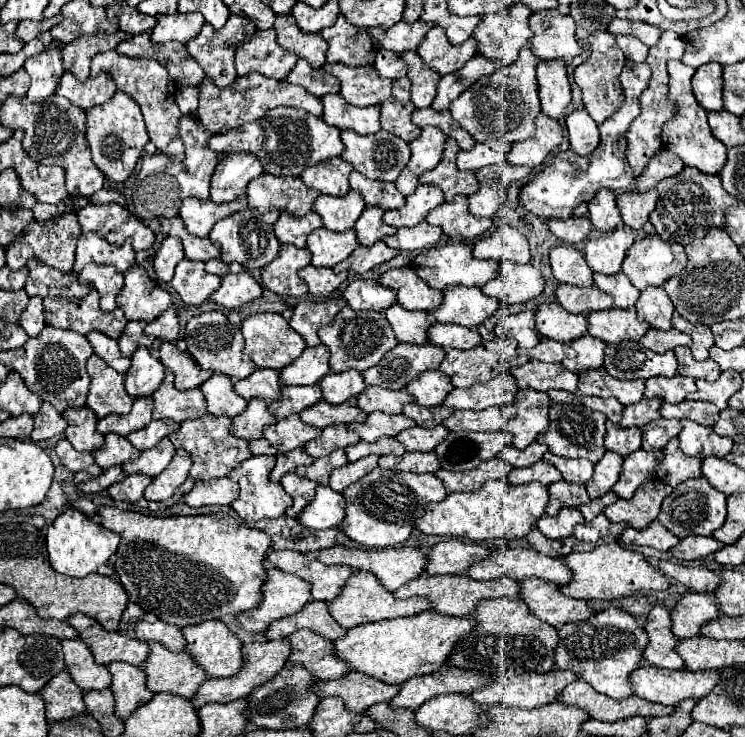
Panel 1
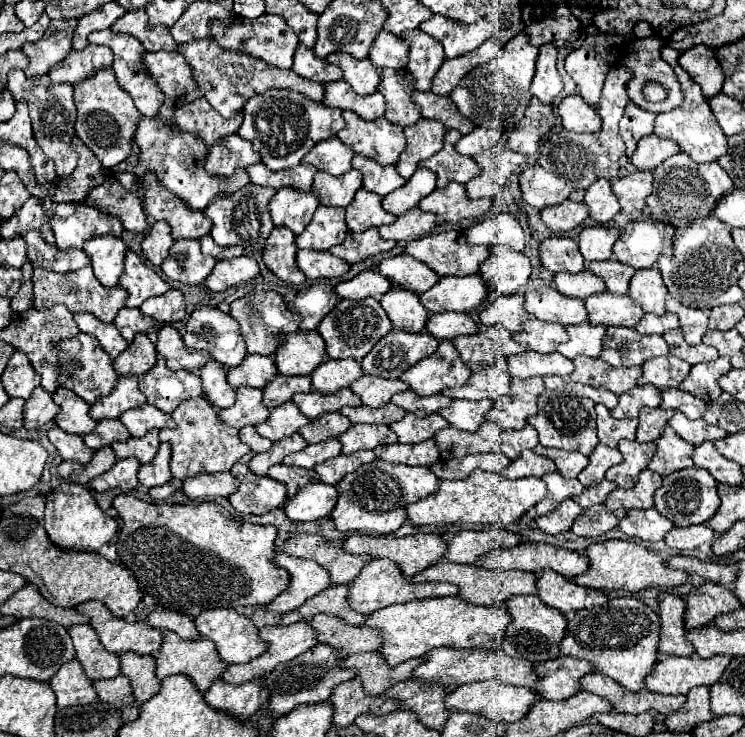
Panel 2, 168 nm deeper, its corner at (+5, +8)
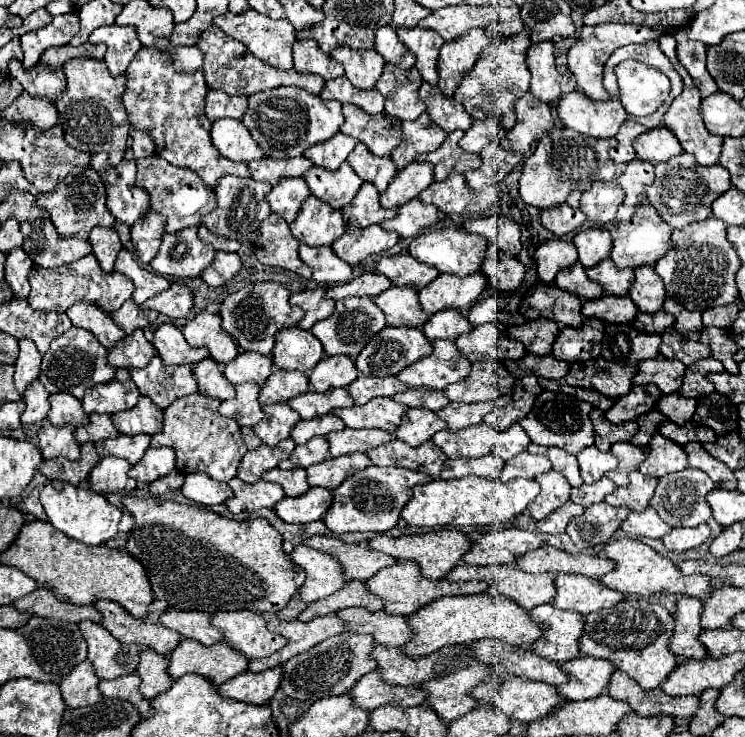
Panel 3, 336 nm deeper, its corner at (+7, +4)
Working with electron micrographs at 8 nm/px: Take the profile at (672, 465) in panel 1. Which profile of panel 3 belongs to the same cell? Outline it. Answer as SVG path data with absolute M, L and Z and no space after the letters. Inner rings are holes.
M657 432L651 442L649 442L649 456L647 460L641 464L639 472L647 474L647 476L655 476L661 478L669 472L675 470L683 470L687 468L687 452L683 446L675 444L673 440L667 440L661 432Z

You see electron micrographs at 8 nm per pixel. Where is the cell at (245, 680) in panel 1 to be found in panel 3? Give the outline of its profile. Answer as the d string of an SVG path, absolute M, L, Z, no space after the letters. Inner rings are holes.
M327 614L327 616L319 616L311 622L299 622L299 620L291 620L291 622L281 622L281 620L271 620L267 622L267 628L271 628L271 632L281 634L287 638L287 646L281 648L279 652L261 658L261 660L249 660L247 670L249 672L263 672L275 666L285 664L289 658L311 650L313 646L317 646L319 642L323 642L329 636L341 634L345 632L343 622L335 616L335 614Z

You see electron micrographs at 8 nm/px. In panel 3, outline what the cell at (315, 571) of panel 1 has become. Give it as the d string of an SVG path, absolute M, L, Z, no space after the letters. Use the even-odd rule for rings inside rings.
M311 536L303 544L309 548L315 548L319 552L327 552L329 556L335 556L343 568L343 578L345 580L369 580L375 572L379 572L385 566L395 564L391 556L371 550L365 544L347 544L335 538L327 536Z

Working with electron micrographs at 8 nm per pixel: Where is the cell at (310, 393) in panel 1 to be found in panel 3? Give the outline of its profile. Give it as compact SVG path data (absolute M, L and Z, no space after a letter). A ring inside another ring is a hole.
M277 370L263 384L259 394L259 404L267 406L275 402L287 402L289 398L305 394L307 390L309 390L309 380L303 372Z

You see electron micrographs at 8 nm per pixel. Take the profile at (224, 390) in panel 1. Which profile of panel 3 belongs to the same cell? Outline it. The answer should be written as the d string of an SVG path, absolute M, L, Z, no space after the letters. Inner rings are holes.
M205 358L203 362L199 362L193 368L193 374L199 382L201 394L211 396L215 400L229 400L231 396L235 396L235 388L227 382L227 378L223 376L223 372L215 360Z

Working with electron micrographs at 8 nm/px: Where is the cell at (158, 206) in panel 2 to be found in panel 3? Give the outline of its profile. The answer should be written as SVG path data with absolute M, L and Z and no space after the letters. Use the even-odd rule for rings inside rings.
M157 154L137 160L137 184L151 196L151 210L165 216L165 232L179 232L183 228L197 226L205 214L215 210L215 192L207 188L195 172L175 168Z

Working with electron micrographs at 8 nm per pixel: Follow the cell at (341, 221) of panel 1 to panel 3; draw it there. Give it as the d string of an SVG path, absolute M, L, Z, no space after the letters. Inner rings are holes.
M343 162L337 172L329 172L325 168L313 166L303 178L319 200L327 202L331 208L337 210L347 206L363 184L363 180L347 162Z

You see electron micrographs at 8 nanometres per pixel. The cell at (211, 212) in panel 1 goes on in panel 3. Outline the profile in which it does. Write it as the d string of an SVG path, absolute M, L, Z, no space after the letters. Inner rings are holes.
M141 48L125 76L127 88L123 92L123 104L127 108L129 124L151 136L157 156L163 156L173 166L193 170L209 188L215 188L219 178L225 174L239 178L251 176L245 162L231 162L219 156L217 148L211 144L211 122L205 116L205 96L209 88L201 70L193 74L175 72L169 54L163 54L157 48Z

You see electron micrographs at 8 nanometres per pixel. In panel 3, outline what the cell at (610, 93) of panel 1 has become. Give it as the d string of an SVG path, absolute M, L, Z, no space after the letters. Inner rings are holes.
M597 24L597 26L583 26L579 42L567 54L567 66L577 78L577 90L581 90L591 100L607 100L609 92L603 88L603 64L605 60L625 44L643 44L645 40L657 40L661 32L651 30L641 24ZM603 50L603 56L601 52Z

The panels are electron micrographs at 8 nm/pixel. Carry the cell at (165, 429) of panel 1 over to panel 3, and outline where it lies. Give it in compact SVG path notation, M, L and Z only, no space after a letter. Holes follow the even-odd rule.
M141 396L137 406L131 410L123 410L111 416L113 424L121 434L137 436L137 434L159 434L163 430L163 410L157 408L149 398Z

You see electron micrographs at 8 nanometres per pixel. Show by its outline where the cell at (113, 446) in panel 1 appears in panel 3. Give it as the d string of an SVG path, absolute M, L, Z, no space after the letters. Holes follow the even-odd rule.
M91 414L89 426L81 426L75 430L75 438L79 444L99 442L99 440L115 438L115 436L119 436L119 430L115 428L111 416L107 416L107 414Z

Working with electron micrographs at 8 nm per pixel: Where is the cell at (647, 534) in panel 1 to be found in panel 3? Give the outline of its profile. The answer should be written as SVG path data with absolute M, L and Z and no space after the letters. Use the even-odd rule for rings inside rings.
M647 506L643 512L629 512L621 530L637 538L663 538L671 532L671 526L665 524L651 506Z

